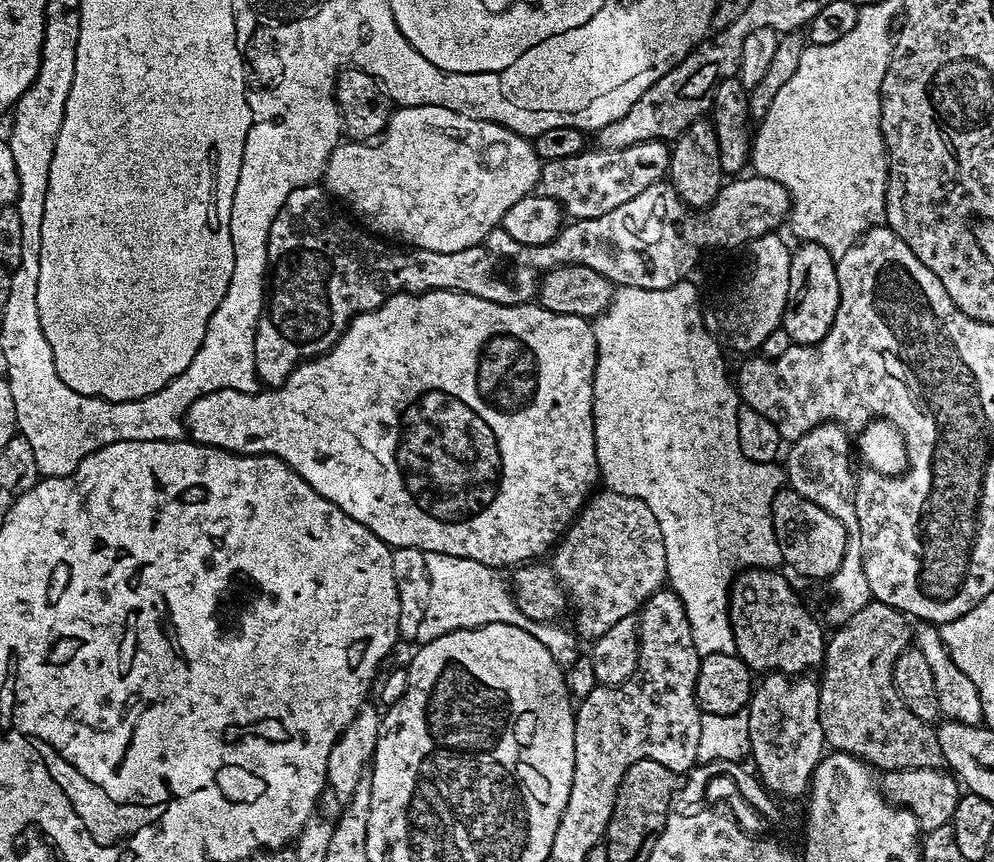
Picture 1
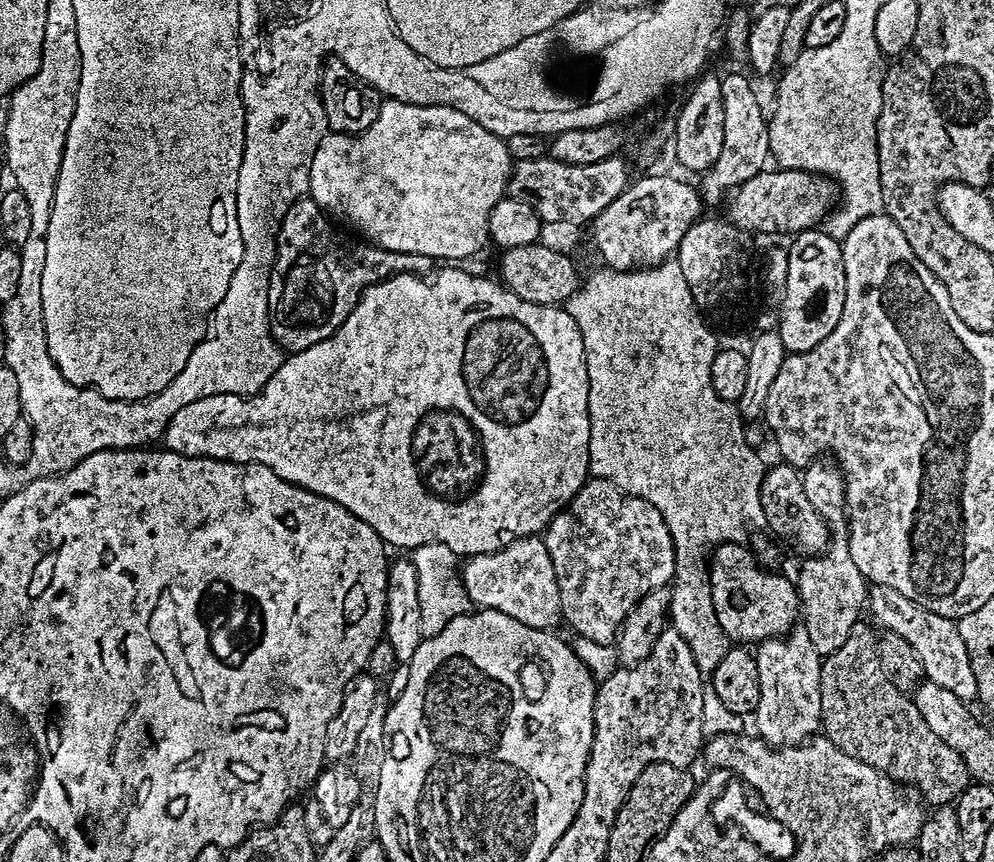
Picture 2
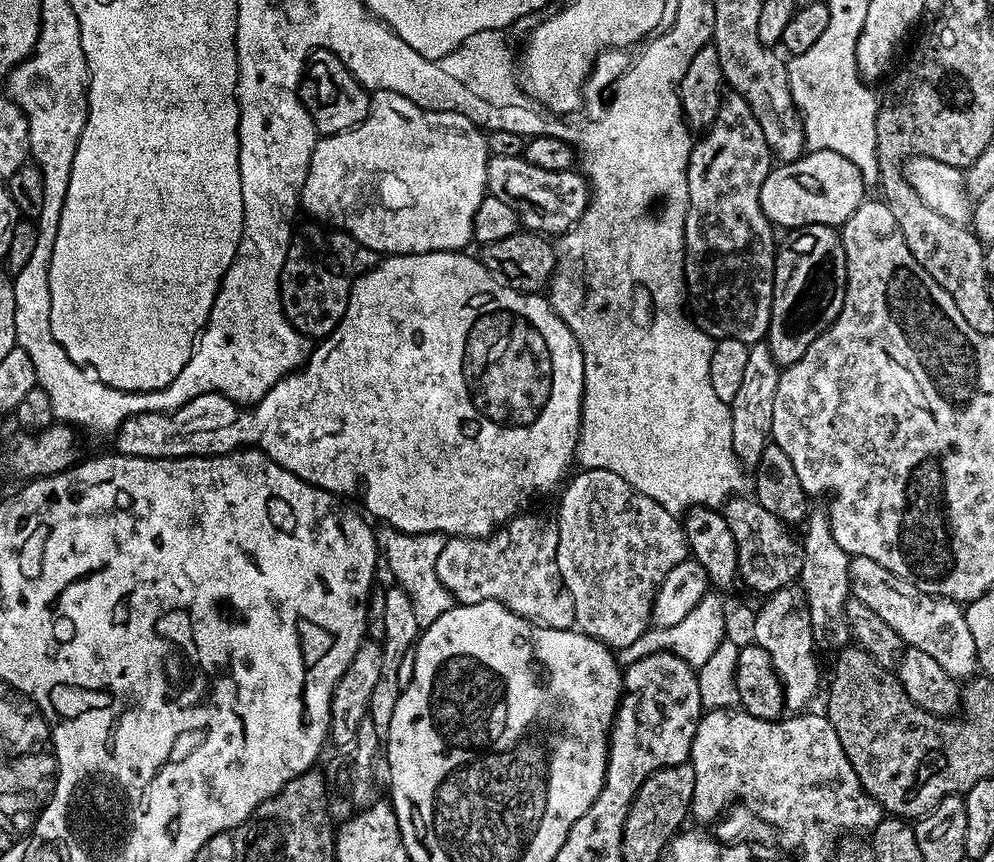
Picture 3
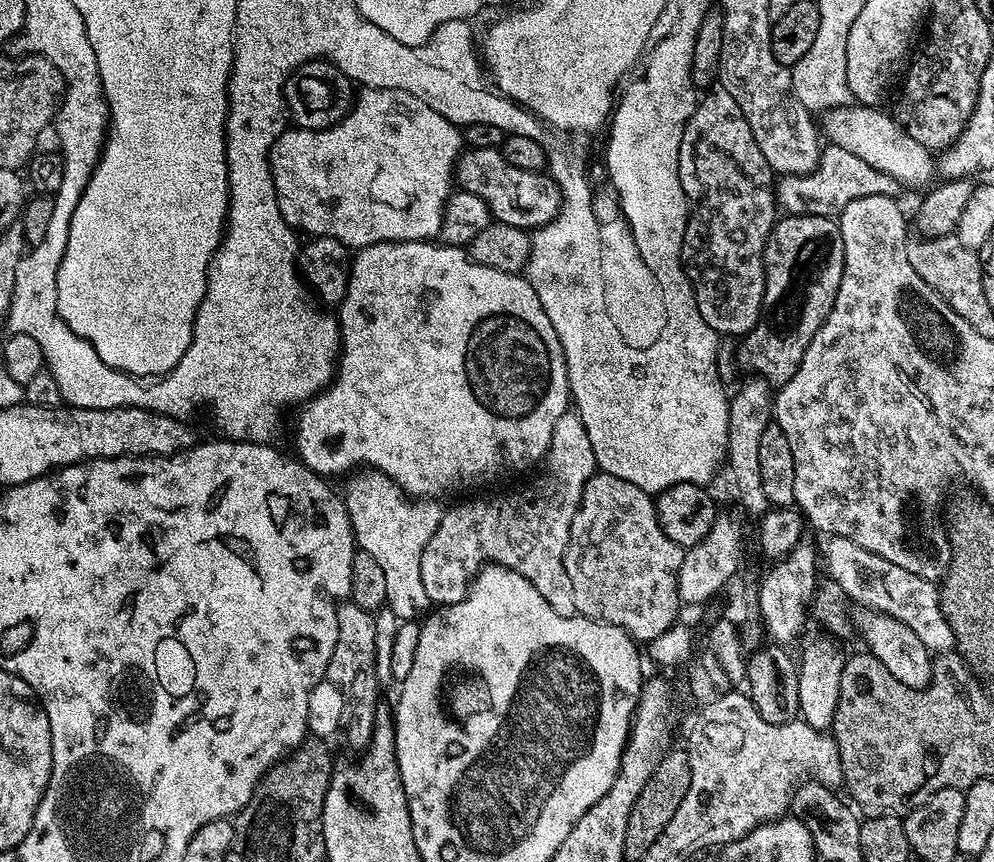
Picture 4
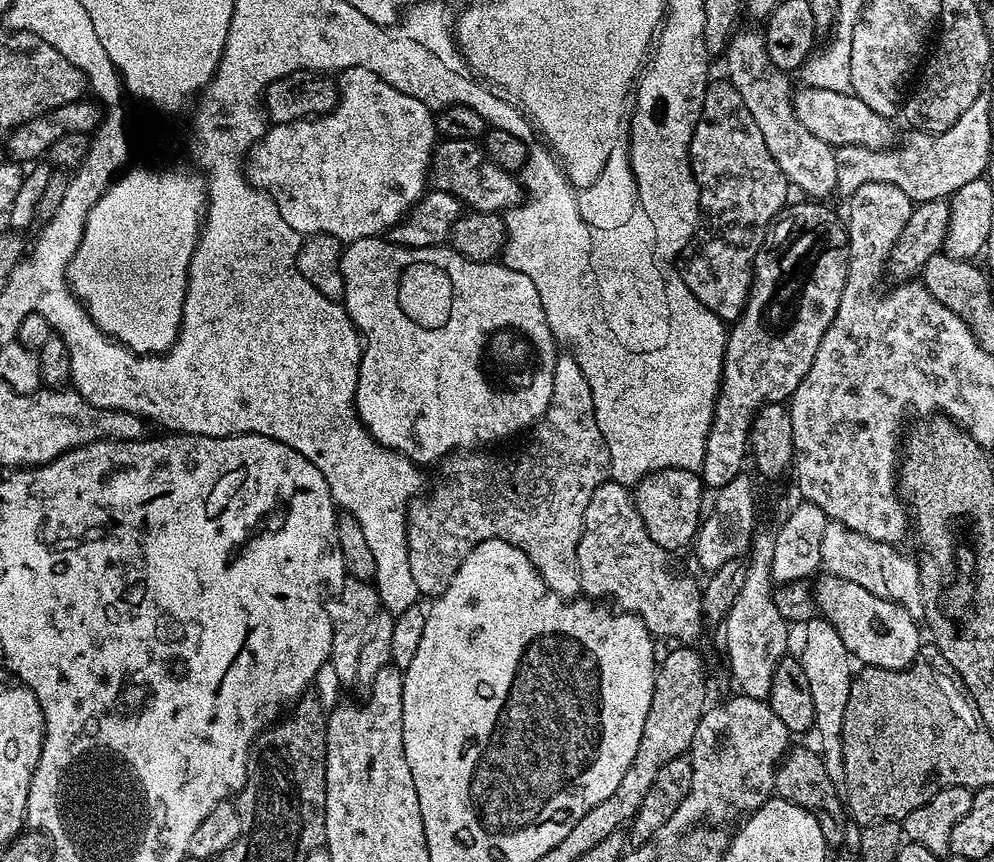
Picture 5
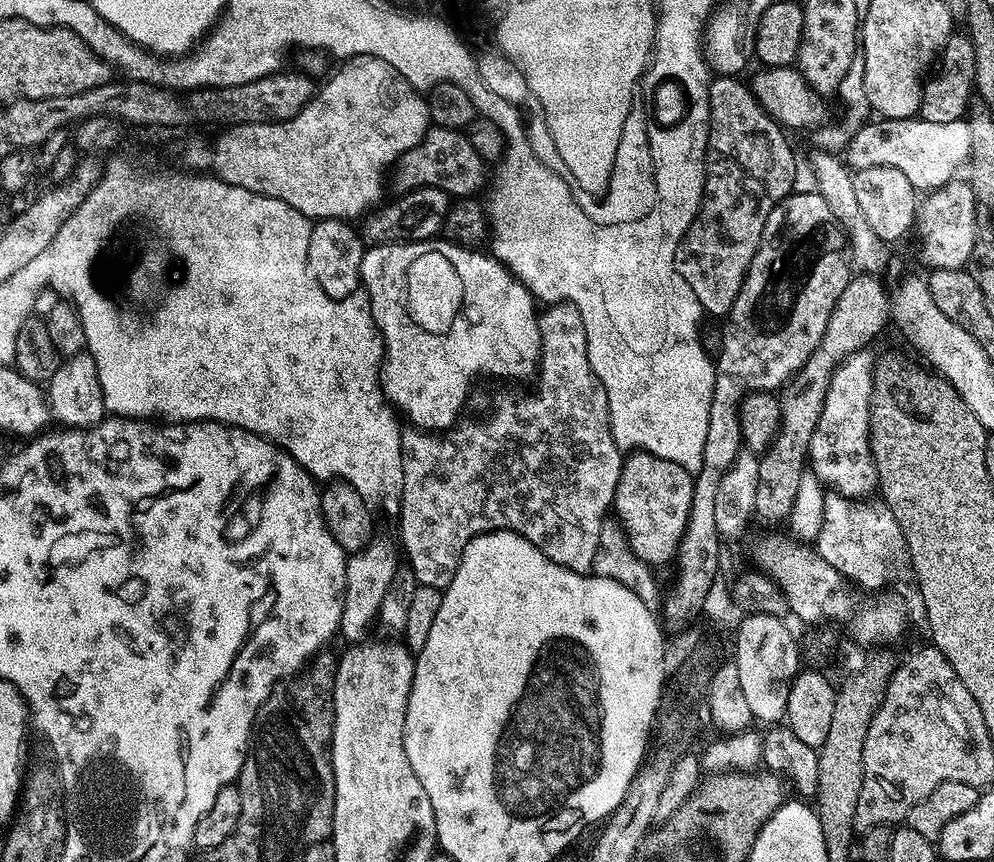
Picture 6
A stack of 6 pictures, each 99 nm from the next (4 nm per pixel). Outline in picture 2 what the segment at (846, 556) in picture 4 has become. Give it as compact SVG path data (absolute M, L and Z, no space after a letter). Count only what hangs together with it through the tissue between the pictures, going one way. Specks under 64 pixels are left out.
M885 584L869 587L868 604L870 612L887 631L902 634L910 646L914 646L914 654L924 667L924 675L938 686L950 690L954 698L972 702L977 699L978 682L974 678L974 666L970 666L970 654L966 650L966 642L962 642L959 623L942 614L934 614L934 610L926 610L918 606L918 602L910 602L906 594L898 594L898 590L890 590Z

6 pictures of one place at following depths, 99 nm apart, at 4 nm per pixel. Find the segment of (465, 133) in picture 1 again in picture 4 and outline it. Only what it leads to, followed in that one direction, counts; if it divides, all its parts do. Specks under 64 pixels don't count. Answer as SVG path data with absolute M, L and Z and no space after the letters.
M361 87L355 97L351 112L342 117L331 128L314 129L292 126L281 132L268 151L268 166L272 173L278 210L282 214L282 218L286 218L286 222L292 229L299 230L301 233L303 233L302 231L308 232L309 237L329 236L338 242L347 244L349 249L359 250L378 242L394 242L395 240L431 241L433 238L439 237L442 218L444 217L444 204L448 201L454 188L454 169L456 159L460 156L461 151L461 129L457 125L451 124L446 118L442 118L442 114L438 114L438 110L430 110L430 106L418 102L418 98L414 98L414 94L402 90L390 90L389 88Z

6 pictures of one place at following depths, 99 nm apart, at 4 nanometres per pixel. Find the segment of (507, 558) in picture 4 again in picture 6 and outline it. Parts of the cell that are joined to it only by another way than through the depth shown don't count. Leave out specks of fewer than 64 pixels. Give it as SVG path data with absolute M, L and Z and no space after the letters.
M569 303L554 304L543 309L539 317L540 322L540 366L538 369L538 381L536 396L528 396L525 400L492 400L485 406L484 412L472 412L468 417L457 419L451 428L443 434L433 434L428 430L408 430L400 437L400 544L404 547L403 558L409 570L414 574L417 585L425 584L431 588L445 589L454 578L458 562L464 553L464 547L474 537L483 532L516 532L522 538L526 538L550 562L562 566L571 572L592 572L594 550L598 544L598 530L600 522L605 517L607 508L613 505L616 499L616 487L620 471L624 465L625 457L621 448L615 444L608 422L608 403L606 402L606 390L598 382L594 370L587 361L586 336L579 314Z

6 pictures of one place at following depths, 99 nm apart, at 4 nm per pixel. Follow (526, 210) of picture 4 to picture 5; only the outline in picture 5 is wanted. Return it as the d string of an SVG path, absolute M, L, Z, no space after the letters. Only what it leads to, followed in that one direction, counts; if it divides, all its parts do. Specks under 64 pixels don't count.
M441 139L432 153L430 184L435 191L445 192L460 200L473 212L503 214L515 208L522 200L522 188L516 185L517 177L502 170L487 159L479 143L470 140Z

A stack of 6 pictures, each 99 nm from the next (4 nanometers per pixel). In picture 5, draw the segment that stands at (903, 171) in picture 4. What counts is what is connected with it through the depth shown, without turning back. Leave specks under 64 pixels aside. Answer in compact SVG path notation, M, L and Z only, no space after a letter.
M800 86L795 89L792 109L798 122L802 122L802 126L806 126L810 134L814 134L814 138L822 138L822 142L831 144L835 149L851 144L867 148L884 148L893 143L893 121L882 114L874 114L874 110L870 110L870 106L866 106L862 98L852 95L851 91L835 92Z

